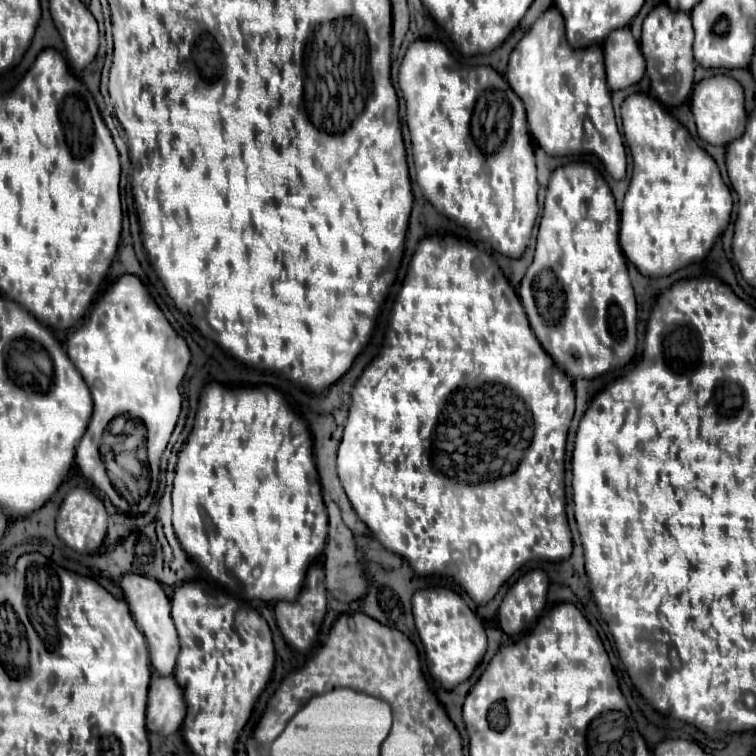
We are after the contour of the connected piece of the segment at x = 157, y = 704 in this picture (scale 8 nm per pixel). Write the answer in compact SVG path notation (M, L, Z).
M151 678L147 700L147 730L159 734L173 734L183 722L185 706L175 678Z

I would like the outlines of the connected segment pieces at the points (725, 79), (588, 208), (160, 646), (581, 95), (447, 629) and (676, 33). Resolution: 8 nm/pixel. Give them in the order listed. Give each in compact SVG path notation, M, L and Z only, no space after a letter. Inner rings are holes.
M717 74L717 76L701 80L693 90L691 112L695 116L697 134L707 144L727 146L731 140L741 138L741 134L745 132L747 114L745 114L745 106L743 106L743 88L737 80L733 80L729 76Z
M571 162L571 164L565 164L561 168L557 168L553 174L551 174L551 180L549 180L549 186L547 186L547 196L545 196L545 204L543 204L543 218L541 218L541 224L539 224L539 234L537 234L537 248L535 248L535 260L533 264L529 266L525 278L521 280L519 288L517 288L517 294L521 298L521 304L527 312L527 318L529 318L529 324L531 324L531 330L535 332L539 344L543 346L543 350L555 360L555 364L571 378L585 378L585 380L593 380L605 372L611 370L611 366L619 368L619 366L625 366L633 354L635 354L635 348L637 348L637 302L635 302L635 294L633 294L633 288L631 288L631 282L629 282L629 274L627 274L627 262L623 258L623 252L619 248L619 212L615 208L615 200L611 196L611 190L607 186L607 182L603 180L603 176L589 164L581 164L581 162ZM597 294L595 298L595 342L593 342L593 296Z
M125 574L121 578L119 586L123 590L127 604L129 604L129 610L133 614L137 628L147 638L147 648L149 648L153 670L159 676L171 676L173 668L175 668L175 658L179 654L179 638L177 638L175 626L171 622L171 604L169 604L167 594L163 592L163 586L159 586L159 582L155 582L153 578L139 576L139 574Z
M553 6L519 40L509 56L505 74L511 90L521 98L533 140L549 156L595 154L611 178L625 178L627 156L617 130L611 92L607 90L601 46L575 50L567 44L563 16Z
M419 590L413 594L413 616L419 638L425 646L429 674L451 690L465 682L487 652L487 636L483 622L469 610L459 594L453 590Z
M661 4L649 12L643 22L641 52L647 60L647 76L651 80L651 94L665 106L673 108L683 104L693 90L693 26L687 12L673 12L667 4Z

